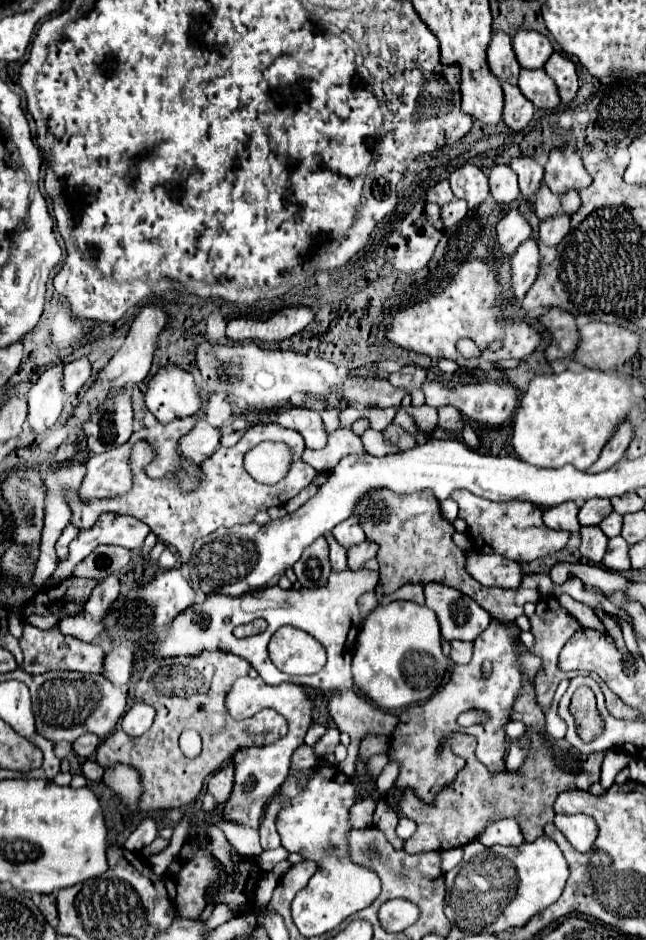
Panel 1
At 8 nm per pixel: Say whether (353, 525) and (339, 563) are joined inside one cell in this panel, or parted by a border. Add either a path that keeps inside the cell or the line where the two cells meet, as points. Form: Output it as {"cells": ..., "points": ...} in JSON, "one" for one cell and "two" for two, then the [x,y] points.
{"cells":"two","points":[[332,532],[333,536],[335,536],[335,538],[338,539],[338,541],[342,543],[342,545],[347,549]]}

